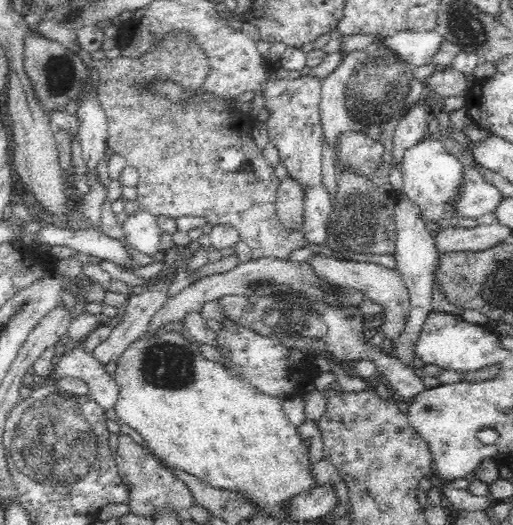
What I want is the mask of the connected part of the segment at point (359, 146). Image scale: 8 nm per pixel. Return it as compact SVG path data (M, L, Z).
M358 131L338 135L335 144L336 174L351 173L361 177L375 173L382 161L383 144Z

